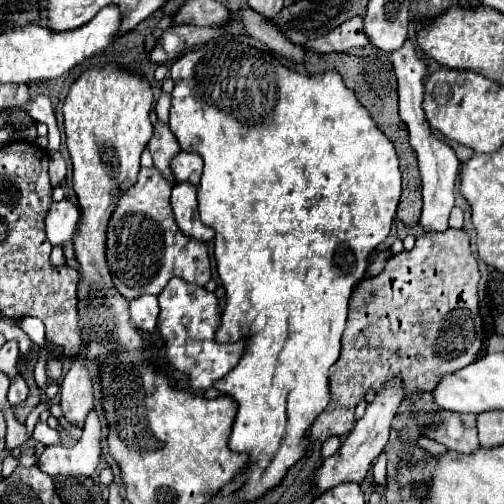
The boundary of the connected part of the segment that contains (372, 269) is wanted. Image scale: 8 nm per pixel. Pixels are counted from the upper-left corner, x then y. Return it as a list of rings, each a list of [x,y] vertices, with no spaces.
[[[383,249],[383,251],[379,251],[379,255],[373,259],[373,263],[369,265],[369,269],[367,269],[367,277],[375,277],[375,275],[379,275],[383,269],[385,269],[385,263],[387,263],[387,259],[391,257],[391,251],[389,249]]]

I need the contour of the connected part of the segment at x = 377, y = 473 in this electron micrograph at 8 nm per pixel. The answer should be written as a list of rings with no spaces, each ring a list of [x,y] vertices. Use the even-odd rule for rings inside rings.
[[[381,453],[377,463],[373,465],[373,481],[379,487],[385,487],[385,463],[387,463],[387,457],[385,457],[385,453]]]

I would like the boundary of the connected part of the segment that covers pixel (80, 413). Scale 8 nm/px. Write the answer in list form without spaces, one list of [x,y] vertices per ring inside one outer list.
[[[85,357],[73,359],[69,373],[63,377],[59,405],[69,423],[75,427],[85,425],[85,417],[93,407],[93,391],[89,371],[85,367]]]

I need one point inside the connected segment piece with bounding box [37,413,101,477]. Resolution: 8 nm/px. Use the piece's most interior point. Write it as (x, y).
(82, 459)

